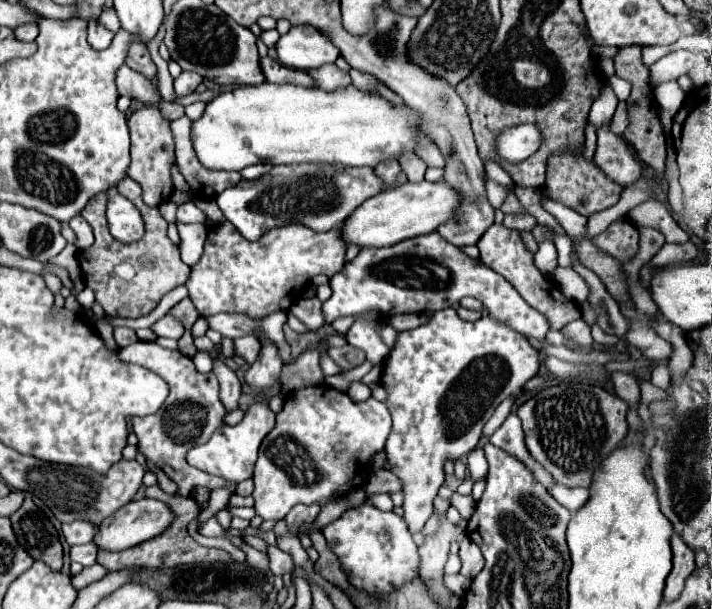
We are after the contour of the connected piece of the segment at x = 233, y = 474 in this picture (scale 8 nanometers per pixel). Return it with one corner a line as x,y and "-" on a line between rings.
252,403
246,413
244,419
236,425
236,427
226,427
222,425
208,443
198,445
194,449
188,451
188,463
198,467
200,471
206,471
210,475
218,475
226,481
232,483
240,483
248,477
252,477
252,469
256,463
256,455
258,455
258,445
262,443
264,435
274,427
274,413
270,411
270,407
266,403

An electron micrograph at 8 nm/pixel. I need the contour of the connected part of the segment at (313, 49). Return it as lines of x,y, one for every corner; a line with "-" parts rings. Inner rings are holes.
310,25
290,27
290,31
278,39
276,53
282,65
302,71
334,63
340,57
340,51
330,43
330,37

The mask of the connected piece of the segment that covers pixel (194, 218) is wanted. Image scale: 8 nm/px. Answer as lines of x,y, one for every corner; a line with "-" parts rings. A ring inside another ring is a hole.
192,201
178,205
178,211
176,211
178,223
204,223
204,219
206,219
206,215

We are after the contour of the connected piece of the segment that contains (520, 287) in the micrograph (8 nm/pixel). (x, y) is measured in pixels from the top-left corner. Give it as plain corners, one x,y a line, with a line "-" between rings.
494,223
478,241
478,249
482,263
500,273
508,283
512,283
512,287
522,295
522,299
548,319
550,329
562,329
566,323
582,317
578,305
568,301
554,285
554,281
538,271
538,267
534,265
534,253
524,245
520,231
512,231
500,223

